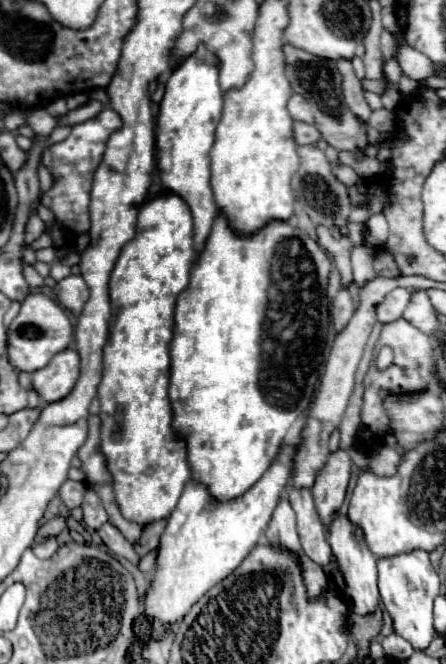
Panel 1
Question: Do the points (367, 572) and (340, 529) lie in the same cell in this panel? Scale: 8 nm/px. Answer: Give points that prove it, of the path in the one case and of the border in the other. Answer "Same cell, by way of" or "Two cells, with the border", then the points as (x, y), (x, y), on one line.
Same cell, by way of (350, 551)

